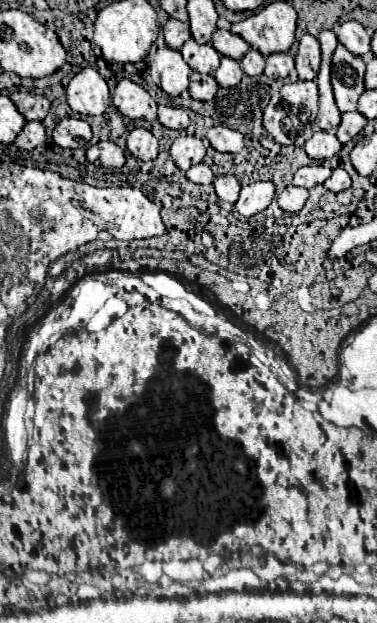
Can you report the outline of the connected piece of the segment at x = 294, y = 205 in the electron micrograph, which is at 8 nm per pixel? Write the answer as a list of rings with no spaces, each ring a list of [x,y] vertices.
[[[288,185],[280,195],[278,195],[278,205],[282,211],[286,213],[298,213],[304,203],[308,199],[308,191],[304,187],[296,187],[296,185]]]

